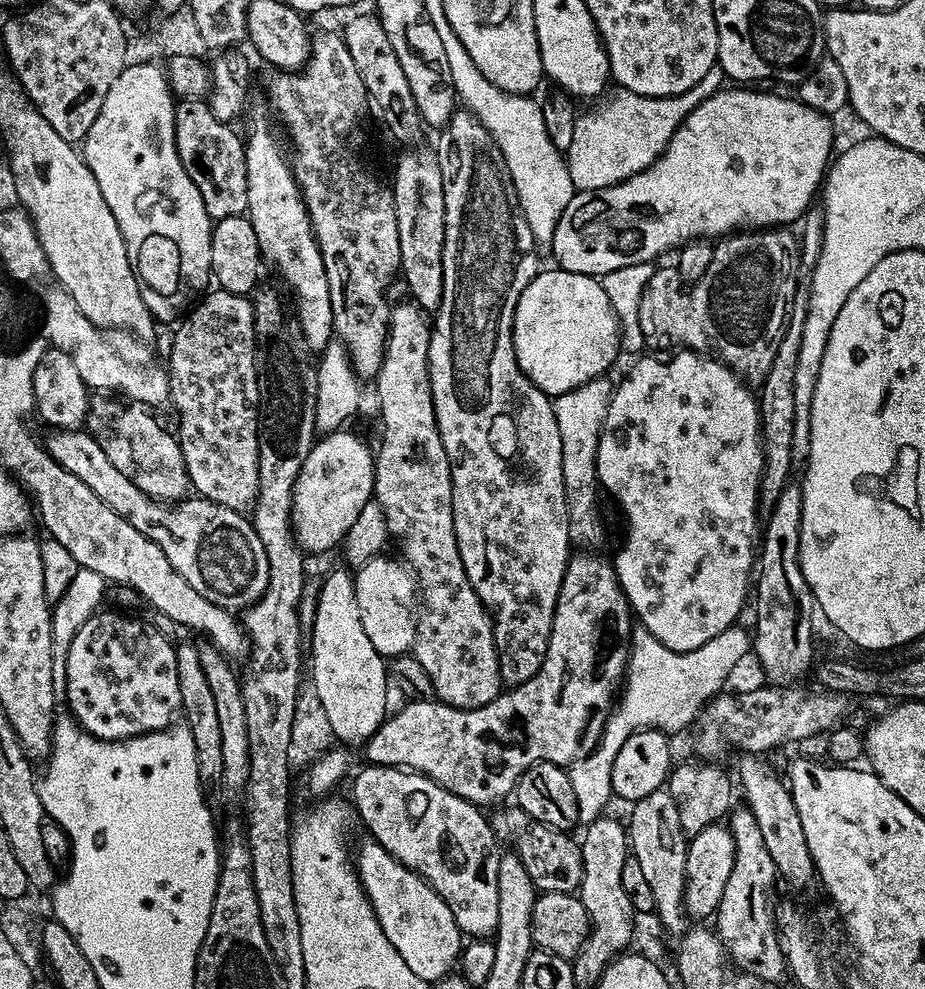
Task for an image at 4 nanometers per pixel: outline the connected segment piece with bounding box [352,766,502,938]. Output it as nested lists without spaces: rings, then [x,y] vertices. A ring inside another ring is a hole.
[[[365,766],[356,776],[356,781],[352,784],[352,800],[360,810],[360,816],[364,819],[364,824],[372,834],[371,839],[377,844],[381,844],[388,853],[395,858],[400,864],[405,864],[412,872],[417,872],[426,883],[437,892],[450,906],[450,914],[458,922],[461,933],[468,938],[486,938],[497,931],[499,926],[499,886],[498,878],[500,877],[500,866],[502,857],[500,857],[501,841],[496,835],[496,829],[490,823],[489,817],[477,808],[475,804],[466,802],[461,796],[455,796],[453,792],[447,792],[440,784],[436,784],[429,776],[421,776],[419,772],[405,770],[401,767],[377,767]]]

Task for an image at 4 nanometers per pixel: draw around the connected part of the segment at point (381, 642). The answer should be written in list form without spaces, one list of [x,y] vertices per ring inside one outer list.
[[[377,558],[355,573],[354,581],[361,611],[362,626],[374,644],[374,649],[385,658],[403,657],[413,651],[416,643],[418,616],[412,613],[412,603],[418,600],[418,580],[407,563]]]

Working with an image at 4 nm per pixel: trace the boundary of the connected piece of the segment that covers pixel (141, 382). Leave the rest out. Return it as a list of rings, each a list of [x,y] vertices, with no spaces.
[[[55,290],[56,292],[47,293],[46,296],[46,315],[42,320],[42,332],[46,337],[47,343],[53,348],[62,350],[62,354],[71,354],[74,358],[74,366],[78,366],[78,374],[82,374],[85,384],[92,390],[116,390],[112,388],[124,388],[123,395],[131,398],[137,405],[153,406],[152,404],[169,403],[170,400],[170,376],[163,368],[153,368],[152,356],[143,348],[135,335],[126,330],[105,330],[94,326],[86,314],[74,302],[74,298],[69,292]]]

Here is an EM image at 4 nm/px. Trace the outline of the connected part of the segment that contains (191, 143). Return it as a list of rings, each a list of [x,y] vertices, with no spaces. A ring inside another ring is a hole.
[[[180,102],[176,105],[176,145],[190,182],[198,186],[198,194],[206,202],[206,210],[214,222],[244,216],[248,210],[248,149],[245,141],[236,137],[237,129],[230,124],[218,122],[206,102]]]

